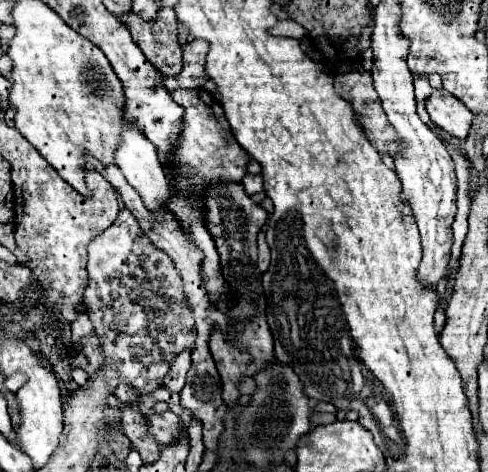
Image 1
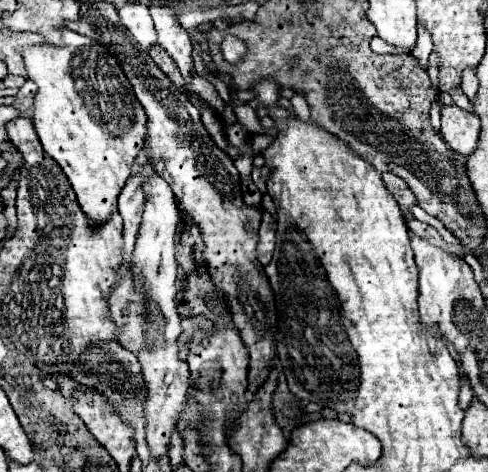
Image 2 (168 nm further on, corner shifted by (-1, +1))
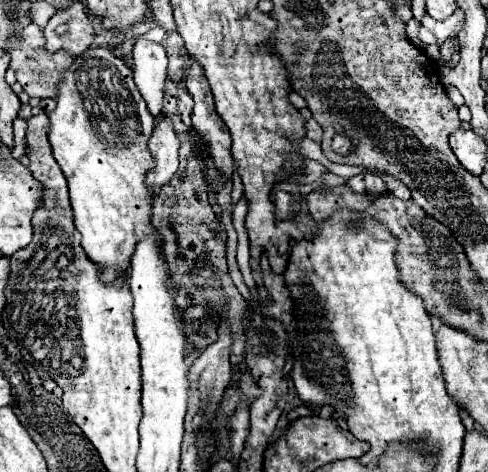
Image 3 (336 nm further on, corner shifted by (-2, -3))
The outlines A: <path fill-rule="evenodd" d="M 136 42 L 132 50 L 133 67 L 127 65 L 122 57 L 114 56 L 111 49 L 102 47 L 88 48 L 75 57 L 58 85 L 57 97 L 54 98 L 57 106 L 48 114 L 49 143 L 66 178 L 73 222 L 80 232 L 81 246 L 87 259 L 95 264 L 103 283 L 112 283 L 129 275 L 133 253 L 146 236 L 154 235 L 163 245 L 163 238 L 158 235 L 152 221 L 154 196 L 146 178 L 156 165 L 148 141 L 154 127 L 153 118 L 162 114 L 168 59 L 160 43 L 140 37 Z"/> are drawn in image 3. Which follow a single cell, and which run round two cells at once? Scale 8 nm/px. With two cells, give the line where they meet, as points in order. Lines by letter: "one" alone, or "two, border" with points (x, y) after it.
A: two, border (132, 67), (133, 80), (138, 94), (153, 117)

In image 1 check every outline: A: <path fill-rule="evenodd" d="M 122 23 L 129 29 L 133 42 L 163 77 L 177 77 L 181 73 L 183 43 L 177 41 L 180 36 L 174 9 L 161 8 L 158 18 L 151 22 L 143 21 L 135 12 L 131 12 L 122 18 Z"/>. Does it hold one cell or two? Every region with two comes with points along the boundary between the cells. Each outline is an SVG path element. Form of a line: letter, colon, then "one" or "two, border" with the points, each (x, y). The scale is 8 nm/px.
A: one

